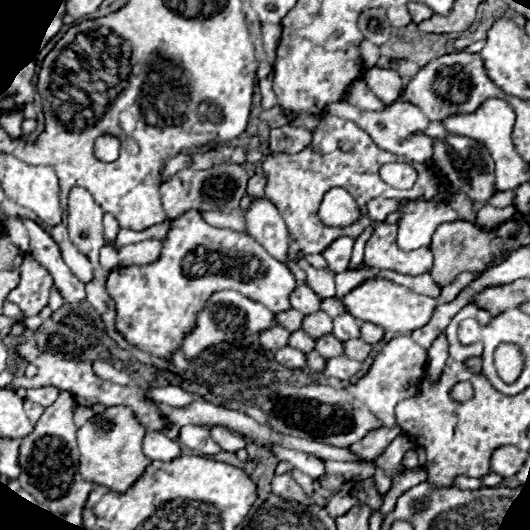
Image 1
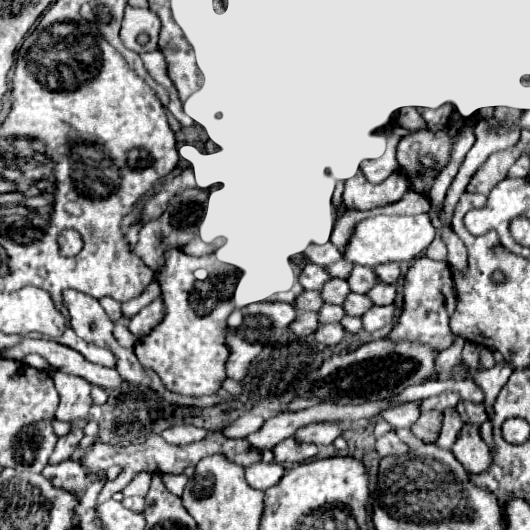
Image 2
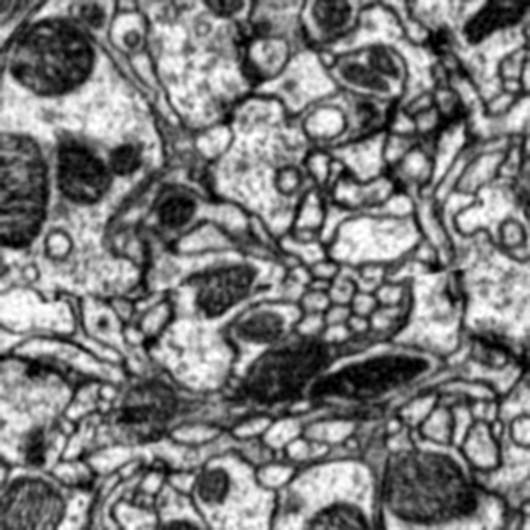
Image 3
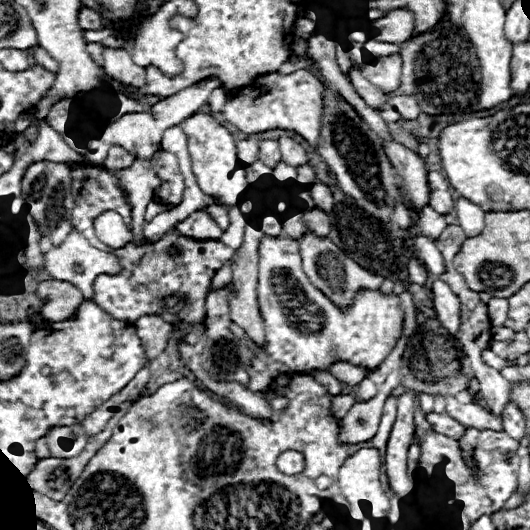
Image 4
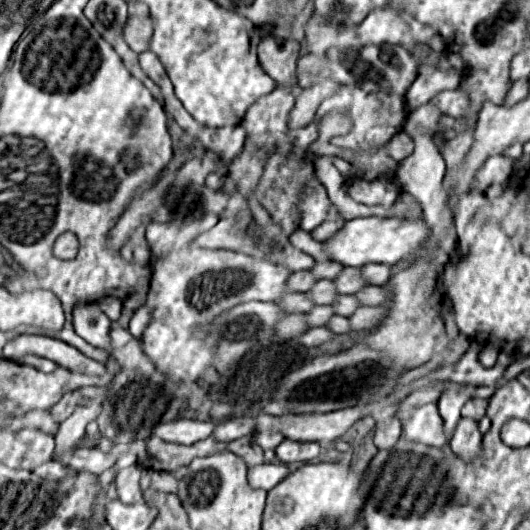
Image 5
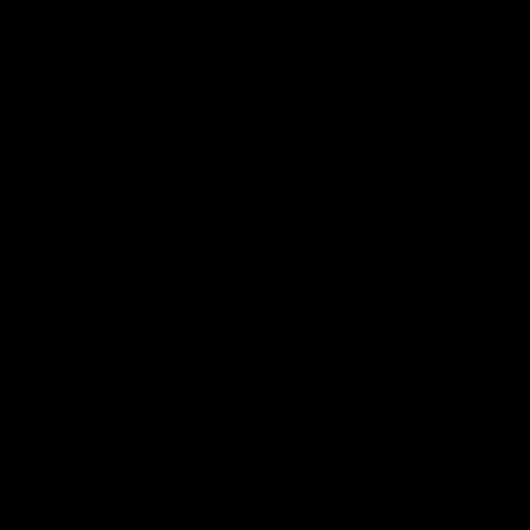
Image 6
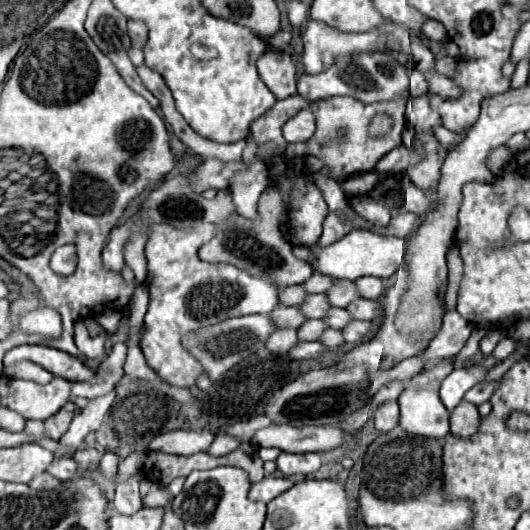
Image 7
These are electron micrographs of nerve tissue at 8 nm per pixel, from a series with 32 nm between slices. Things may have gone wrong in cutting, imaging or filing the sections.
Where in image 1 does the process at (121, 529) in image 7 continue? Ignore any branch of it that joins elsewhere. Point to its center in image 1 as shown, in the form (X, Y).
(8, 409)

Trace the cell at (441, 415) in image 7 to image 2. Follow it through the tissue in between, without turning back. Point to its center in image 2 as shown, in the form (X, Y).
(427, 428)

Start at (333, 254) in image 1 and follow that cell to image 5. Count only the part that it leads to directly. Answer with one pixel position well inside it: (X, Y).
(315, 205)

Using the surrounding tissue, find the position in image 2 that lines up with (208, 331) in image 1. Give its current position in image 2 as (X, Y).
(248, 350)

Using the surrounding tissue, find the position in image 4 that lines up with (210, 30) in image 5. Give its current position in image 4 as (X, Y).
(49, 372)

